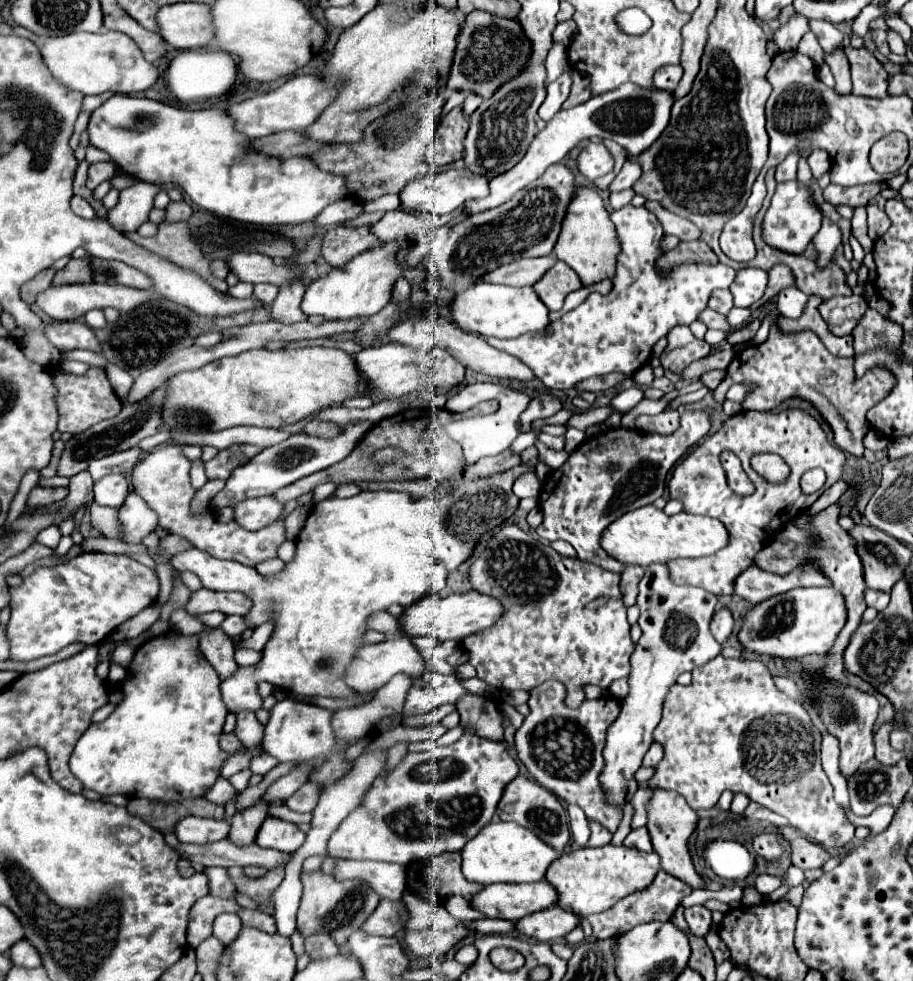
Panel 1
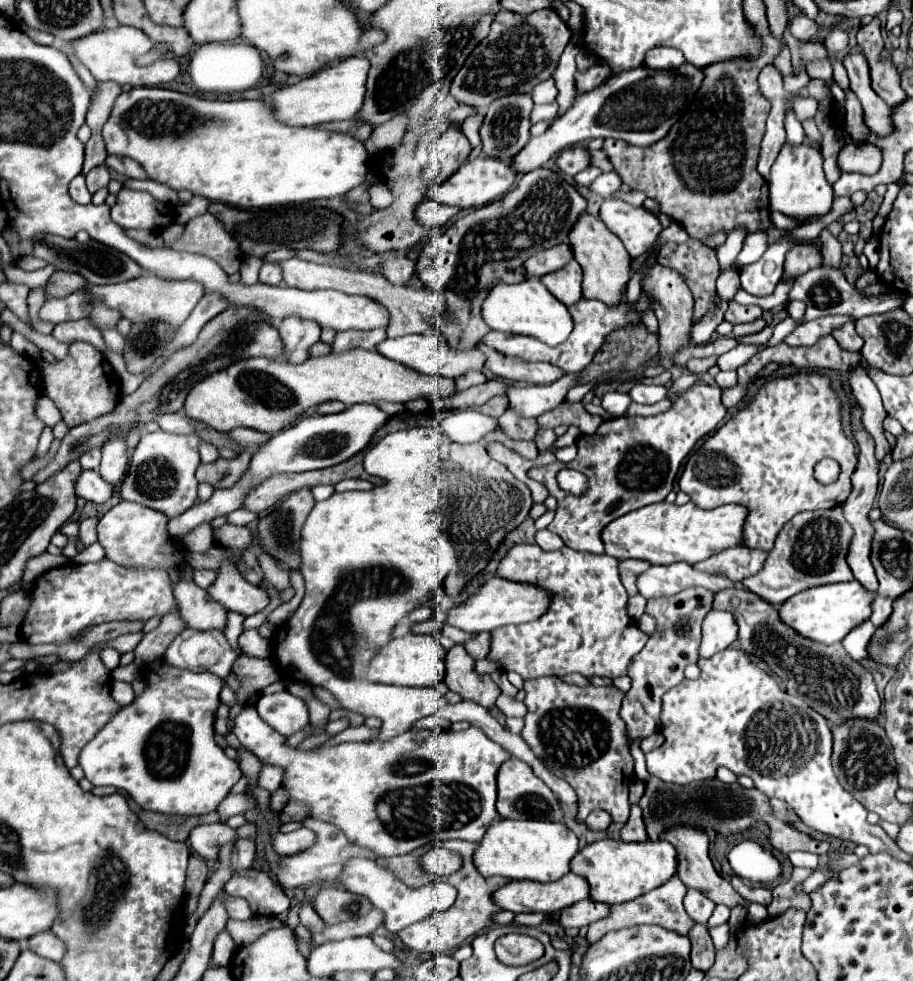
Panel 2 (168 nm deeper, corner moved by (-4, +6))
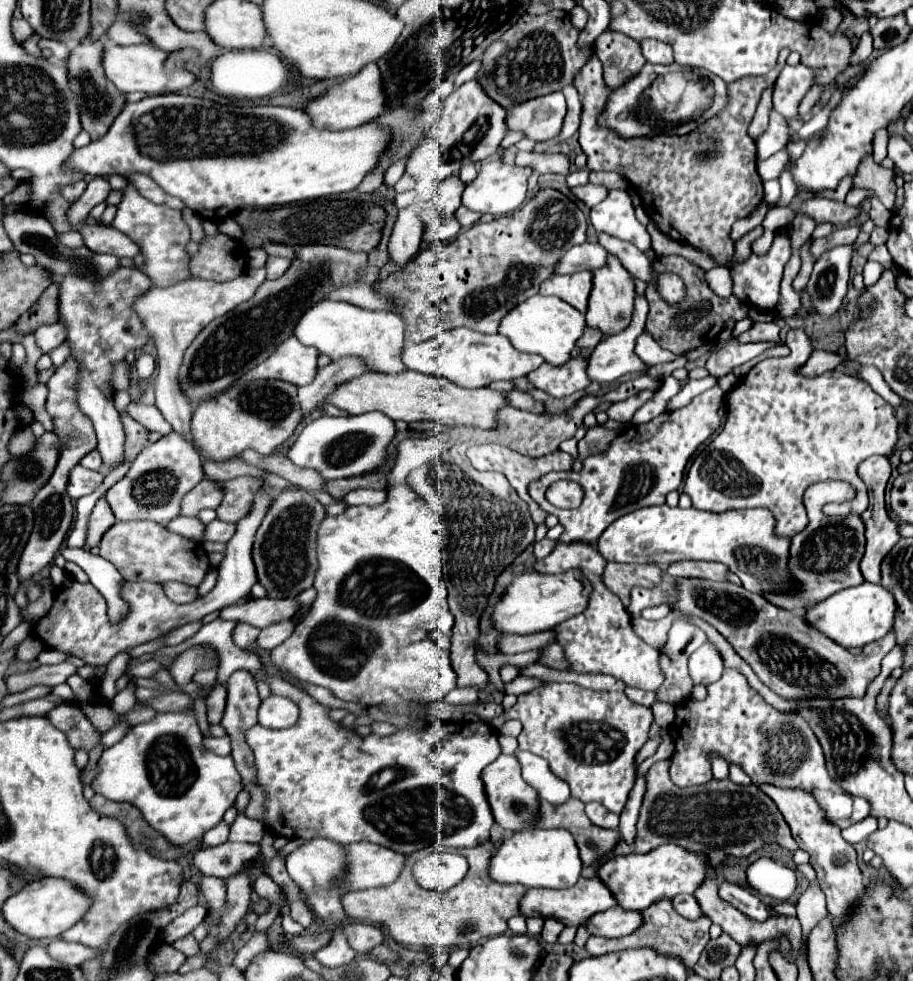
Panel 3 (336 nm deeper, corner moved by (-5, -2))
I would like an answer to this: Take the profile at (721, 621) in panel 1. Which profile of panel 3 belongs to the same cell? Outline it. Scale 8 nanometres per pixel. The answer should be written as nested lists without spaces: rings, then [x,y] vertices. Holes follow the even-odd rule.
[[[704,643],[700,649],[696,649],[688,663],[688,673],[694,681],[694,685],[710,685],[714,683],[724,671],[724,665],[720,661],[720,653],[712,649],[712,645]]]

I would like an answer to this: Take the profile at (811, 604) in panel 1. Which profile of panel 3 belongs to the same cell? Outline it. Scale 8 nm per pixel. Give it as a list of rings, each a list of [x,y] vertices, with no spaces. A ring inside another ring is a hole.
[[[866,581],[852,589],[834,593],[832,597],[810,607],[806,613],[806,621],[844,647],[864,647],[872,641],[882,639],[894,627],[894,615],[896,615],[896,601],[892,593],[882,585]]]

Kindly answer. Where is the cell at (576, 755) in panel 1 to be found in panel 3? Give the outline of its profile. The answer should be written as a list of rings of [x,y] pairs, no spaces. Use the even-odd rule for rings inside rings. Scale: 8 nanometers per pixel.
[[[544,681],[538,689],[522,693],[516,705],[505,710],[500,717],[493,719],[491,725],[497,731],[499,725],[509,719],[517,719],[522,723],[522,733],[518,735],[518,747],[544,757],[552,773],[562,777],[570,785],[572,797],[584,803],[598,801],[604,807],[612,809],[614,813],[620,813],[624,809],[628,793],[636,779],[636,753],[648,741],[648,731],[654,721],[652,709],[630,701],[624,693],[592,691],[574,683]]]

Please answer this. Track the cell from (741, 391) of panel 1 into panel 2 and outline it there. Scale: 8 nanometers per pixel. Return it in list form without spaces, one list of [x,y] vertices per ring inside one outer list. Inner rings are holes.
[[[721,371],[717,377],[715,377],[715,383],[721,387],[721,389],[731,389],[735,383],[737,383],[737,377],[733,371]]]

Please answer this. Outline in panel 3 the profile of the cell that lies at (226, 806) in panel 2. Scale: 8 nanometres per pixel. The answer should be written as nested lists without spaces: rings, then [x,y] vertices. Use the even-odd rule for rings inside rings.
[[[220,823],[220,825],[216,825],[214,829],[210,829],[210,831],[204,835],[204,839],[202,839],[202,845],[206,845],[206,847],[212,847],[212,845],[220,845],[220,843],[224,843],[224,841],[228,839],[228,831],[230,831],[230,827],[228,827],[226,823]]]

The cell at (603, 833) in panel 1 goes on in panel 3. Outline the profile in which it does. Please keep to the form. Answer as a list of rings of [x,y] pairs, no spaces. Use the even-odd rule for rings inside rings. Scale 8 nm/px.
[[[586,803],[586,815],[588,819],[598,825],[598,827],[606,827],[606,829],[616,829],[618,825],[618,815],[608,811],[604,805],[600,803]]]

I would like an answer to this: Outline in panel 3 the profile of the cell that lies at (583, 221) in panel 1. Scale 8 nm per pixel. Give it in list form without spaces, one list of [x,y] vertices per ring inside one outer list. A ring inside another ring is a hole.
[[[608,255],[608,263],[604,265],[604,269],[594,271],[594,289],[590,293],[588,311],[586,311],[588,325],[602,331],[604,337],[612,337],[612,335],[624,331],[632,321],[634,297],[636,297],[636,291],[634,291],[632,275],[616,261],[616,257]]]

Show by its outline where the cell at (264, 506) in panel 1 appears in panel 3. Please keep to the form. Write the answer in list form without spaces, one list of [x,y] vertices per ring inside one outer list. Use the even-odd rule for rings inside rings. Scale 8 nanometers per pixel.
[[[214,519],[206,531],[204,531],[204,541],[214,541],[214,543],[226,543],[234,535],[236,527],[232,523],[224,523],[220,519]]]

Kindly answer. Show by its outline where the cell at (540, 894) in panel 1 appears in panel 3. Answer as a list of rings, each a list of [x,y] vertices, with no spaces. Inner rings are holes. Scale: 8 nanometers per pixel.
[[[580,877],[578,883],[568,889],[528,889],[524,901],[520,901],[520,907],[524,909],[524,917],[552,917],[565,926],[578,927],[586,923],[592,915],[616,907],[616,899],[612,891],[604,885],[604,881]]]

